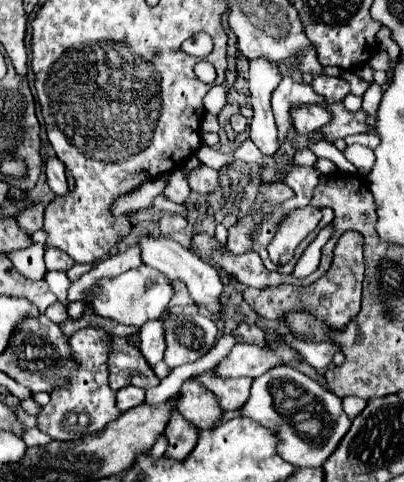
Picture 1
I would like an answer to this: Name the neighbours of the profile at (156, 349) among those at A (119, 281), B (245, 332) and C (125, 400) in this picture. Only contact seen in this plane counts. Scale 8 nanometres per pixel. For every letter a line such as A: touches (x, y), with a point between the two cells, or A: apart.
A: touches (148, 321)
B: apart
C: apart

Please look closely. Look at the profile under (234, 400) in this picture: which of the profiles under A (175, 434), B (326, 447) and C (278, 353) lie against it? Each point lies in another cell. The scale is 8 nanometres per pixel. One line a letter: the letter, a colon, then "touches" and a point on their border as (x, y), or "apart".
A: apart
B: touches (249, 393)
C: touches (229, 378)

